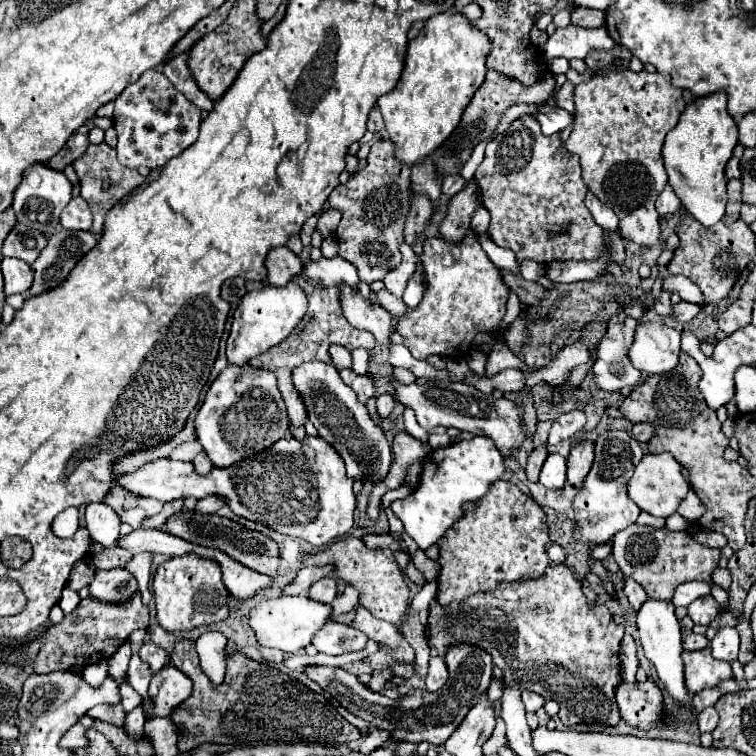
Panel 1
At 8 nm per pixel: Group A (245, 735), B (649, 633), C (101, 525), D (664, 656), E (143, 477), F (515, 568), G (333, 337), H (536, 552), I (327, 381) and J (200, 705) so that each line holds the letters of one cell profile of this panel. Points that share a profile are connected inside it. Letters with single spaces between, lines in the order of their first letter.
A J
B D
C
E
F H
G
I

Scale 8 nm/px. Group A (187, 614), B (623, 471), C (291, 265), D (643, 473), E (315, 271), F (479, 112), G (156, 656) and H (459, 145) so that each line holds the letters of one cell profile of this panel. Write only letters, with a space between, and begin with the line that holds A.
A
B
C
D
E
F H
G

